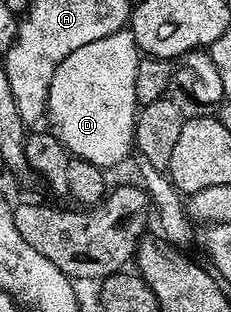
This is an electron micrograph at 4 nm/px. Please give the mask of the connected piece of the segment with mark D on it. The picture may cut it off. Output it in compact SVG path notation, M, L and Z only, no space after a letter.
M125 28L110 36L102 36L102 40L82 44L82 48L74 48L74 52L70 52L70 56L66 56L62 64L58 64L50 80L46 118L47 121L52 121L51 133L68 149L71 157L81 158L101 168L109 168L108 166L118 165L128 153L133 153L138 113L134 76L138 76L141 57L141 48L134 40L131 29Z

